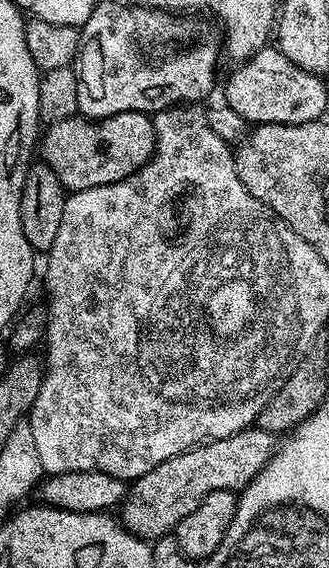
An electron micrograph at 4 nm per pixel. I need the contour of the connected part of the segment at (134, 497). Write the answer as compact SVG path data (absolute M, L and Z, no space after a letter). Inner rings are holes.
M252 425L224 439L213 439L190 447L180 455L161 461L149 473L134 480L121 504L121 522L133 535L154 541L174 532L181 517L189 517L209 493L234 491L236 493L255 480L264 465L277 450L276 436Z

